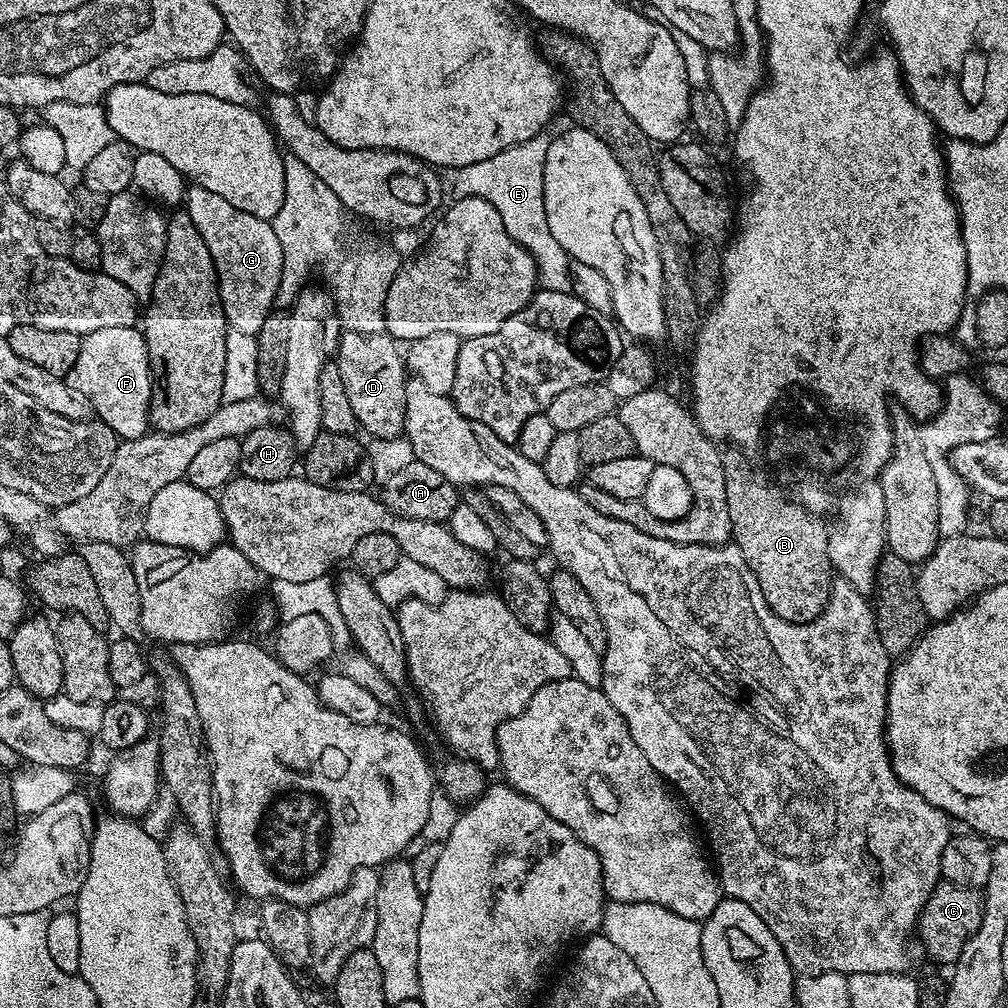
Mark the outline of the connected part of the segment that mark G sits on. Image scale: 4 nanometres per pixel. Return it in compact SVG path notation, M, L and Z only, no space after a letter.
M192 184L186 192L186 210L198 226L198 234L202 234L202 242L210 250L210 258L214 258L216 281L220 283L220 297L224 307L224 317L231 329L244 336L255 336L262 330L262 322L273 311L276 304L276 291L280 289L280 279L284 269L284 251L278 242L278 234L274 234L271 223L254 214L246 214L246 210L238 210L238 206L230 206L226 198L213 194L202 186Z

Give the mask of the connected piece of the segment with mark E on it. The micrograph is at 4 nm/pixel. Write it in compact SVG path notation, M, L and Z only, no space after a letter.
M544 134L535 136L526 142L502 150L502 154L494 154L494 158L486 158L482 162L474 162L465 168L455 169L455 195L457 197L477 196L482 198L486 202L490 202L490 206L494 206L494 210L498 210L498 214L502 214L502 223L506 226L506 234L510 234L510 238L514 238L514 242L521 244L536 259L538 284L541 289L554 290L555 292L572 292L570 266L573 261L566 254L566 250L562 250L562 246L558 246L554 234L550 234L550 222L546 222L544 163L546 162L546 154L550 143L549 137L546 137L547 135Z

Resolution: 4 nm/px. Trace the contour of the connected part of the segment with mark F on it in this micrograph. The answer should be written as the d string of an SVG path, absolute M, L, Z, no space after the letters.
M106 326L106 330L94 330L83 337L78 350L78 362L74 362L74 370L70 370L67 382L82 398L90 402L93 413L103 420L120 440L133 440L148 435L150 421L148 407L152 401L152 371L148 361L148 347L144 341L144 333L139 327Z

